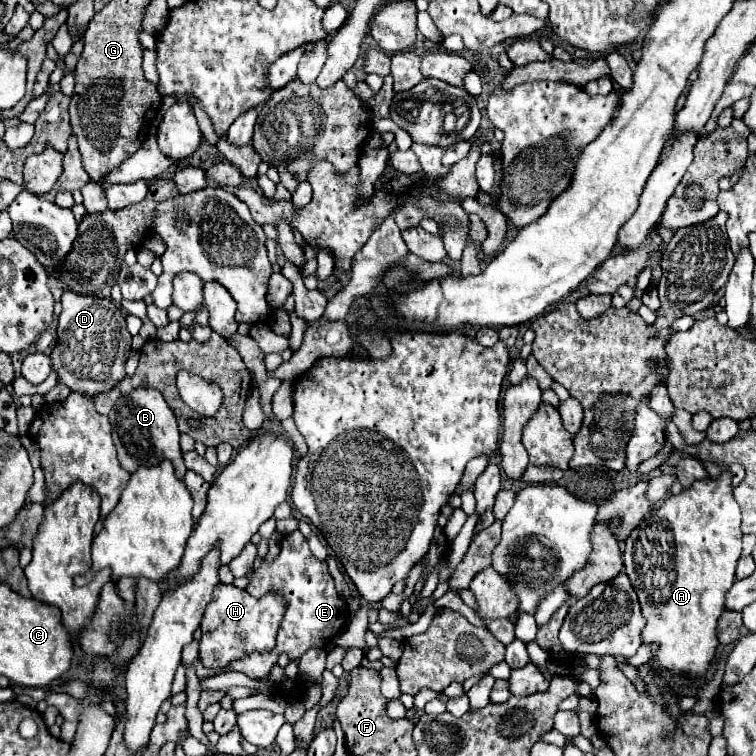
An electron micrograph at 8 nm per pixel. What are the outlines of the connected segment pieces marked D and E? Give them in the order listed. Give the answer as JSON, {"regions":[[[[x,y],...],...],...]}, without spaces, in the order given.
{"regions":[[[[73,291],[63,293],[61,305],[63,311],[57,327],[59,339],[51,353],[51,361],[59,377],[65,379],[65,385],[69,385],[71,391],[79,391],[89,397],[115,387],[125,377],[125,361],[131,349],[131,333],[127,331],[125,315],[119,307],[115,309],[109,299],[95,299],[93,295],[79,295]]],[[[293,531],[283,537],[281,553],[273,561],[261,563],[261,567],[253,573],[253,579],[247,585],[247,593],[253,597],[263,597],[269,591],[281,591],[287,599],[287,615],[281,623],[277,633],[277,645],[273,651],[253,651],[251,655],[237,659],[229,665],[231,671],[241,671],[251,679],[265,679],[271,667],[277,663],[277,657],[287,653],[289,659],[299,659],[311,647],[325,647],[329,645],[347,625],[349,609],[347,603],[335,593],[333,577],[327,571],[327,563],[313,557],[309,551],[307,539],[301,531]]]]}

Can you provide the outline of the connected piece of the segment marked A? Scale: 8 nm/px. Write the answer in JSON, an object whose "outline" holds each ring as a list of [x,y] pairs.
{"outline":[[[723,471],[715,479],[695,481],[679,495],[671,495],[659,509],[653,509],[639,527],[629,535],[625,549],[625,573],[631,579],[639,595],[643,617],[647,621],[643,629],[643,643],[659,643],[655,661],[659,667],[673,673],[703,675],[719,645],[715,625],[723,613],[725,593],[735,581],[735,565],[741,557],[741,509],[733,499],[733,473]]]}

